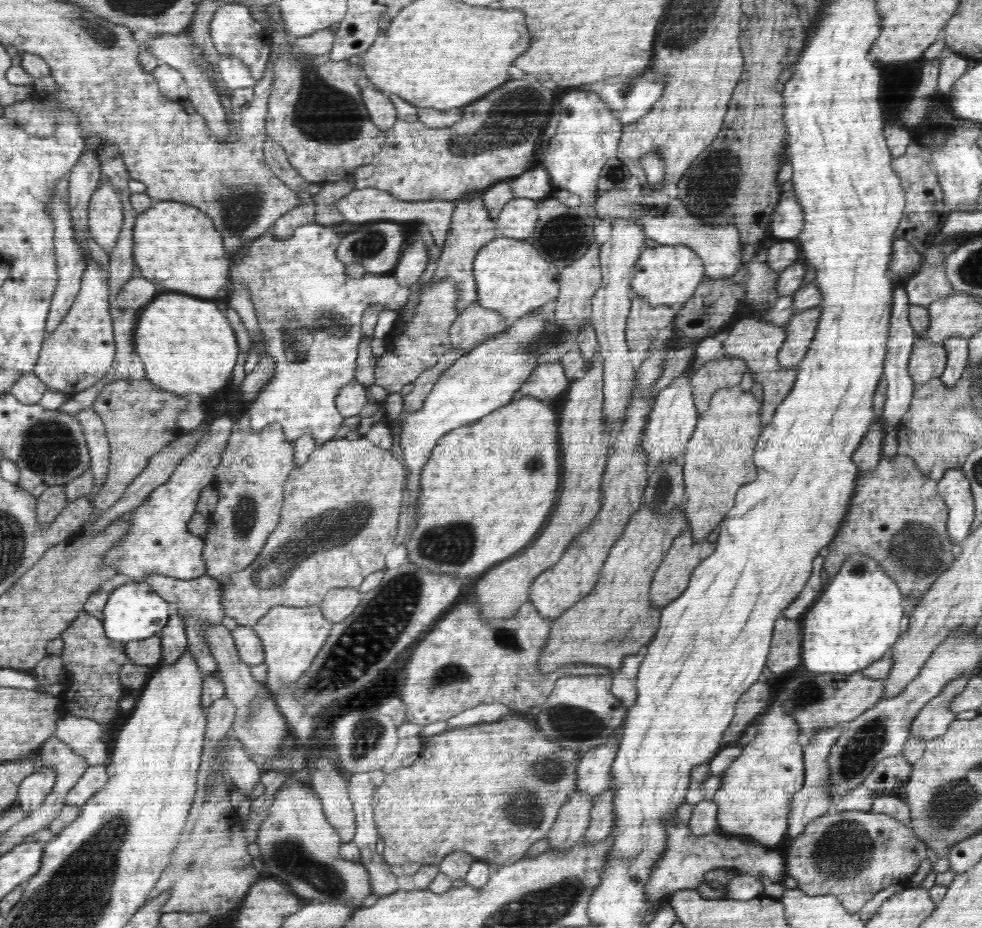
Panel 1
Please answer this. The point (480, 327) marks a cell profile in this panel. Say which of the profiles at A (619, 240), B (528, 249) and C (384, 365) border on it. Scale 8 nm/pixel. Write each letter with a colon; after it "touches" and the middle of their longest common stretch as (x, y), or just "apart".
A: apart
B: touches (495, 311)
C: touches (448, 332)

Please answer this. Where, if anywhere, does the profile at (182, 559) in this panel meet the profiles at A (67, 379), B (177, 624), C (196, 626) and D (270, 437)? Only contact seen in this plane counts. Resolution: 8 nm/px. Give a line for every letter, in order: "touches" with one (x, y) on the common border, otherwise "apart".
A: apart
B: apart
C: touches (174, 577)
D: touches (223, 452)

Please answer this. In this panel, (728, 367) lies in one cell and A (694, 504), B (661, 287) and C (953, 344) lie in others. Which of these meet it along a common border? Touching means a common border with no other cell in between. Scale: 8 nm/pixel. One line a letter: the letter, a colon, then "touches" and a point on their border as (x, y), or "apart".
A: touches (713, 395)
B: apart
C: apart

